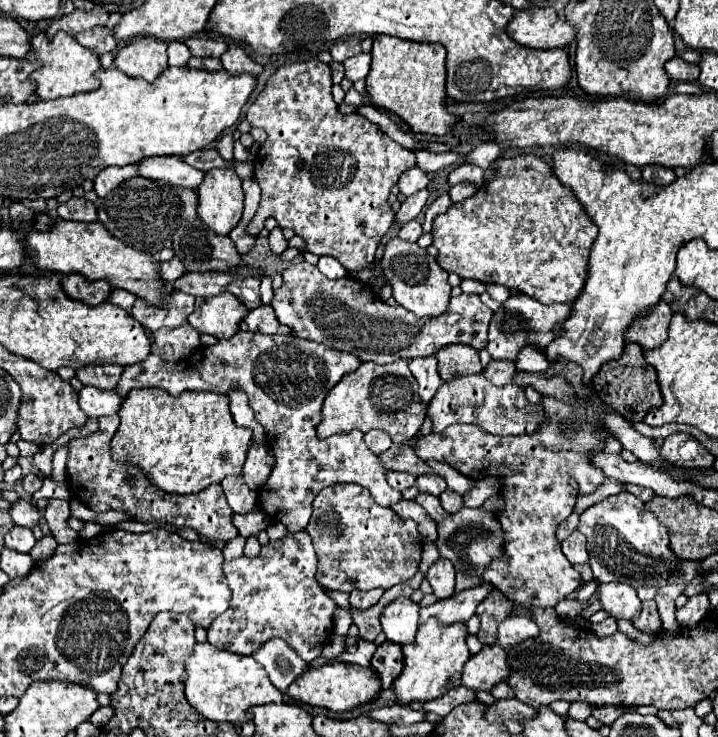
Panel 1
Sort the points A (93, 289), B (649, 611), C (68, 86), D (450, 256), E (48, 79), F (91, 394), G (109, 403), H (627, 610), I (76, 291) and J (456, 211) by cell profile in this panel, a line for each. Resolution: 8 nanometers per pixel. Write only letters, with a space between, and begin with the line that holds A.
A I
B
C E
D J
F G
H

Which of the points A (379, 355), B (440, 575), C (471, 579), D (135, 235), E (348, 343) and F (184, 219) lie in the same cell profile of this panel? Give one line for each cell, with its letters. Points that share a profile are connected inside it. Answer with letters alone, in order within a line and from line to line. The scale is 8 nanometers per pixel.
A E
B
C
D F

